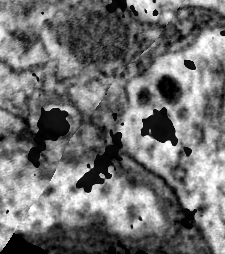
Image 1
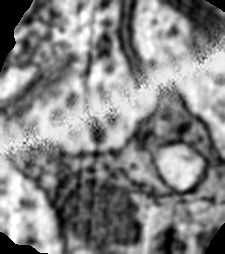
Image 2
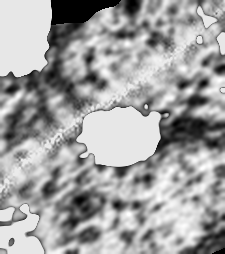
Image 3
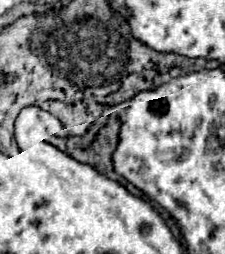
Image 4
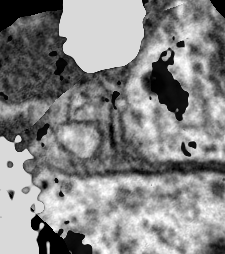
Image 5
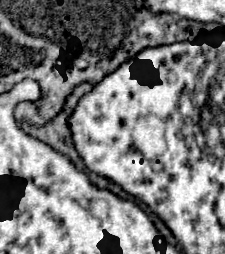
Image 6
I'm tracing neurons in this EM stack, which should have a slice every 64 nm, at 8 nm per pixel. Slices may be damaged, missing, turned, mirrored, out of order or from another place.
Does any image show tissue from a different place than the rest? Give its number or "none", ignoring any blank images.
3

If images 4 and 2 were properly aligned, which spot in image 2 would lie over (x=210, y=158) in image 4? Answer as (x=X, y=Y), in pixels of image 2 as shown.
(x=60, y=75)

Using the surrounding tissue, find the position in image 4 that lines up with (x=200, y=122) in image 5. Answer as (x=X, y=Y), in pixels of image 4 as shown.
(x=171, y=163)

